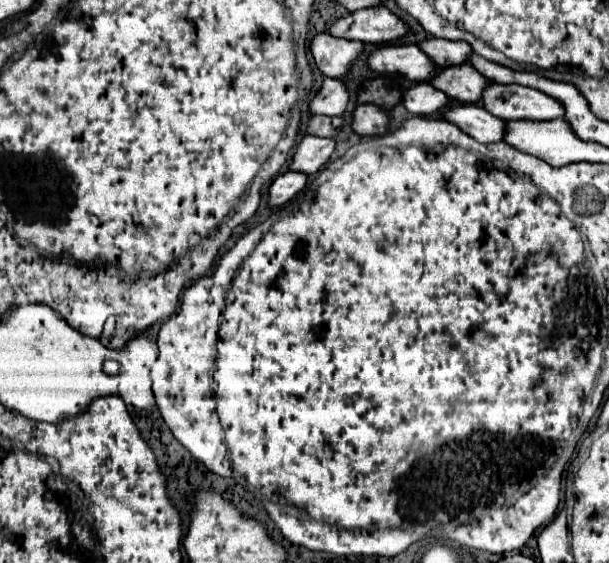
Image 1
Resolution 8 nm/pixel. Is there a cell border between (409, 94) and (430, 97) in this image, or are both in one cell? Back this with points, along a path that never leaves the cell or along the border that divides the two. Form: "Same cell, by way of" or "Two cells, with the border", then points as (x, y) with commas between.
Same cell, by way of (419, 96)

